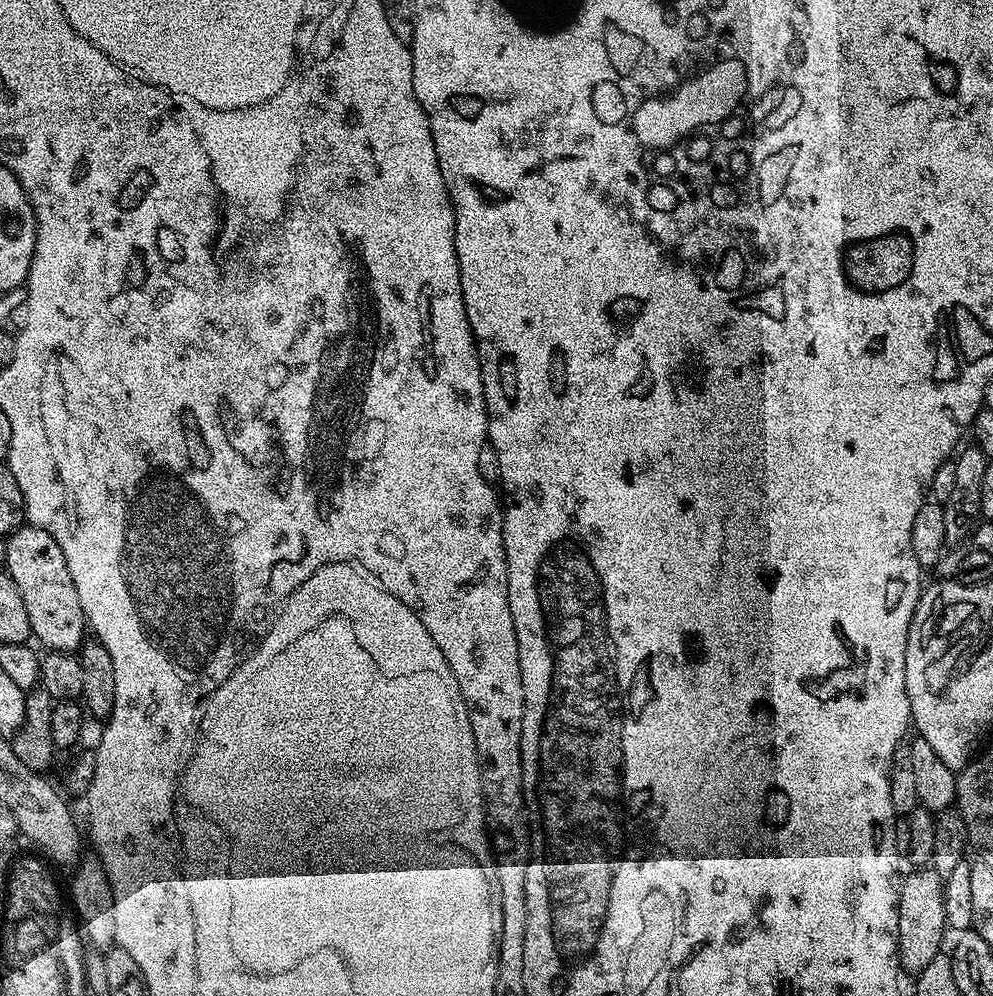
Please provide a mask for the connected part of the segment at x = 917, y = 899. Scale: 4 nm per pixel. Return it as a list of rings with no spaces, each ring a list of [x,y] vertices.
[[[931,866],[921,867],[919,870],[903,877],[900,885],[900,903],[898,905],[898,950],[900,951],[900,966],[905,973],[919,974],[934,962],[936,956],[941,955],[940,943],[944,940],[946,925],[944,922],[944,894],[942,878]]]

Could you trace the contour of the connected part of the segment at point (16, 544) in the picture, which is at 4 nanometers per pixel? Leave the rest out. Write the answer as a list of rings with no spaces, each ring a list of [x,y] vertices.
[[[31,526],[17,528],[7,537],[6,543],[6,571],[14,586],[18,586],[22,602],[26,602],[32,636],[40,639],[45,649],[76,652],[86,639],[86,621],[82,602],[78,602],[78,590],[74,590],[74,582],[70,578],[70,566],[66,566],[66,554],[62,554],[62,546],[58,546],[46,530]]]

